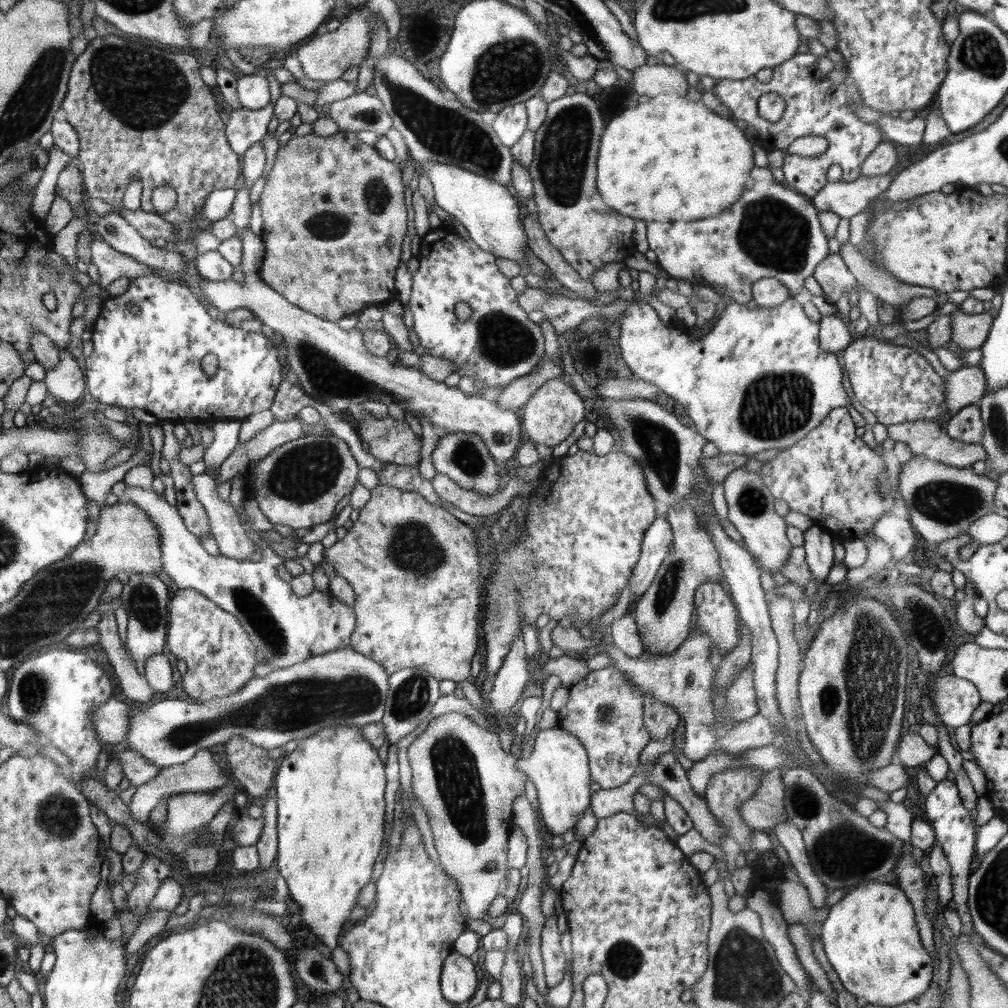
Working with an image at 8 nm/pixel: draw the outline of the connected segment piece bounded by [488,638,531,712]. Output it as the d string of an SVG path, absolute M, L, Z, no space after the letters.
M516 638L512 648L504 659L500 672L496 674L496 680L492 684L492 691L488 694L490 706L496 712L504 712L512 709L522 691L530 682L526 648L523 638Z

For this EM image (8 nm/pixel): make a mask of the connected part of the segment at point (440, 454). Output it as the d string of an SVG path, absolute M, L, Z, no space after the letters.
M437 430L440 441L432 452L432 462L438 474L446 475L458 486L479 492L484 496L495 494L500 486L499 464L490 456L485 442L474 433L453 430Z

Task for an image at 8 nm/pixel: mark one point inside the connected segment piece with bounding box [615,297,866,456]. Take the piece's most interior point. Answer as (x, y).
(759, 379)

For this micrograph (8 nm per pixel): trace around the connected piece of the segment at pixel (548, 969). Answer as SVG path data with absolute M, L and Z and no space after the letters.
M557 915L545 921L541 932L541 955L543 958L543 971L547 986L552 988L563 980L566 969L566 958L560 947L560 931L557 927Z

